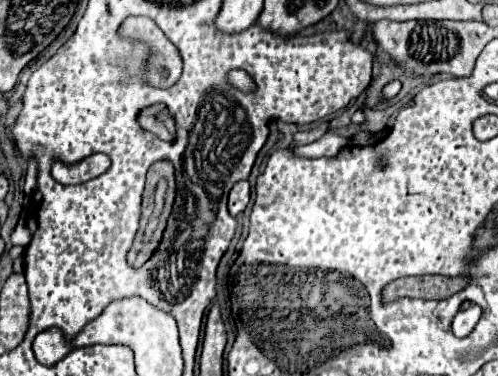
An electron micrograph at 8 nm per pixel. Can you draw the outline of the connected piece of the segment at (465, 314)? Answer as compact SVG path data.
M472 305L472 307L464 309L464 311L458 311L456 317L454 317L454 321L452 321L454 335L456 337L466 337L474 329L474 325L478 323L480 315L482 315L482 311L480 311L478 305Z

